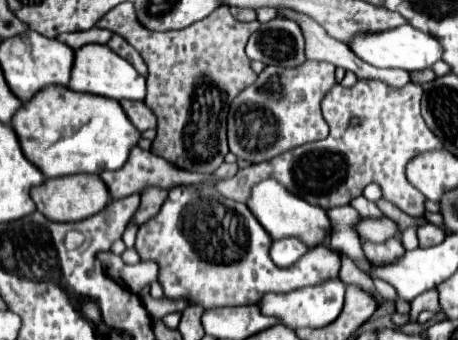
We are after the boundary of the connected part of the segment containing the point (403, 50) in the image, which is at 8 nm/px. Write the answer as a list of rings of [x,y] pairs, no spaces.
[[[402,25],[402,27],[396,27],[396,29],[384,31],[384,33],[358,35],[350,43],[350,49],[374,67],[398,67],[398,69],[404,69],[408,73],[432,69],[432,65],[442,59],[440,41],[436,37],[430,37],[430,33],[422,33],[420,29],[414,29],[412,25]]]

